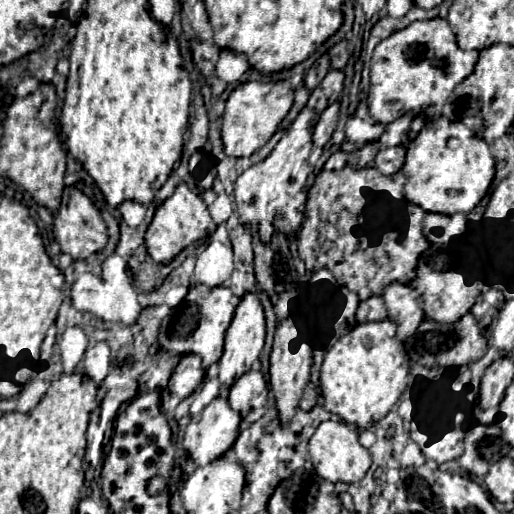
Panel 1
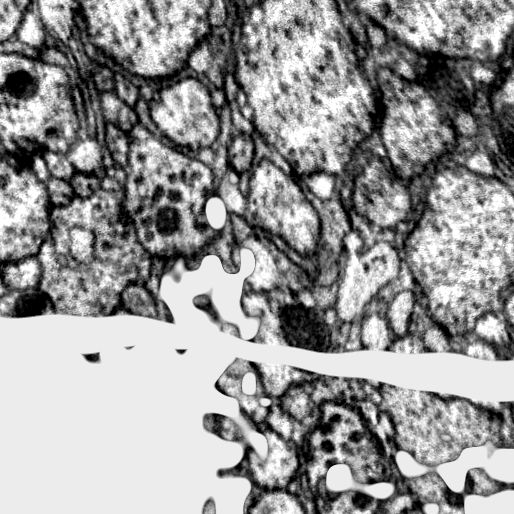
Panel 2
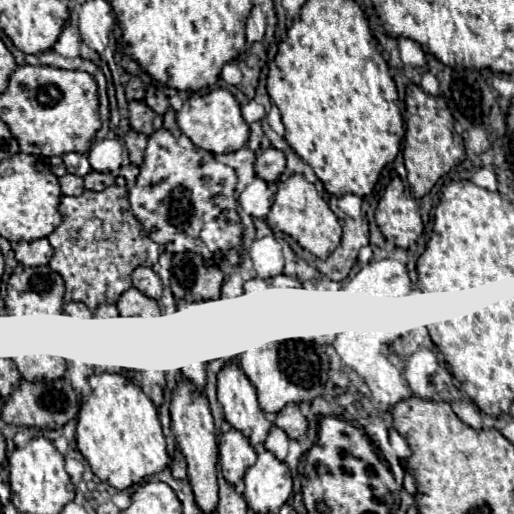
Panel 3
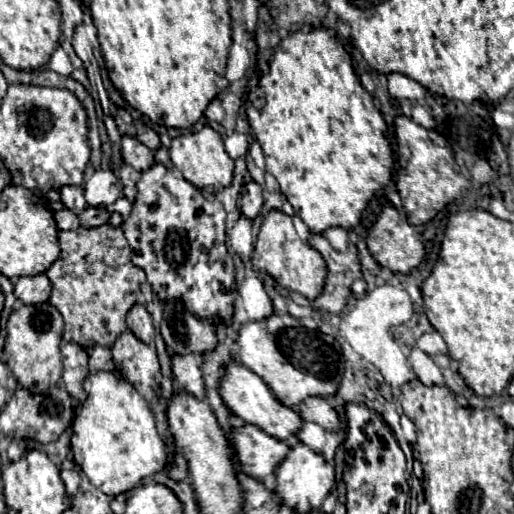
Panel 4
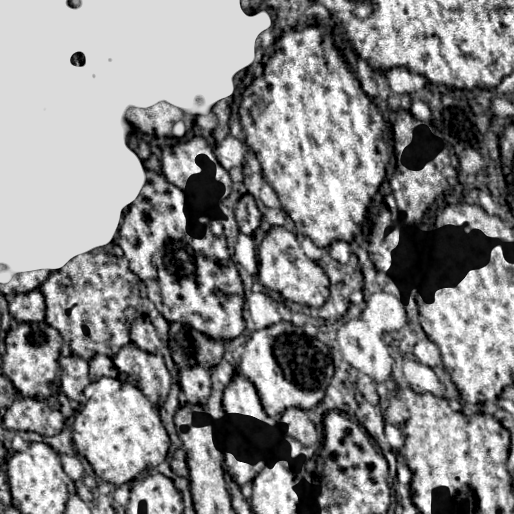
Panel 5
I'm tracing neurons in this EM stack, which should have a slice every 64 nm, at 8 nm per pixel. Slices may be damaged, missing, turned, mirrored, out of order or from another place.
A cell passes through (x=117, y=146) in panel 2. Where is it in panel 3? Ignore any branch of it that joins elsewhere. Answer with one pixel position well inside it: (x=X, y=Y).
(x=136, y=143)

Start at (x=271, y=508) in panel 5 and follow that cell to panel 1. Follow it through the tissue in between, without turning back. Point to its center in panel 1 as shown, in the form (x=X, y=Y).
(x=211, y=433)

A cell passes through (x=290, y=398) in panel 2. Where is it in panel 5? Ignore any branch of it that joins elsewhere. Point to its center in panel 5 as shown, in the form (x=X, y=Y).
(x=296, y=423)

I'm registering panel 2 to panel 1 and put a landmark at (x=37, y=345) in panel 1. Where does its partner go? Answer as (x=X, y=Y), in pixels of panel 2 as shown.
(x=430, y=295)

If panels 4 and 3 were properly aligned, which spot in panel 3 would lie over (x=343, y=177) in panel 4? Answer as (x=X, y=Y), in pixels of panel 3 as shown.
(x=362, y=151)

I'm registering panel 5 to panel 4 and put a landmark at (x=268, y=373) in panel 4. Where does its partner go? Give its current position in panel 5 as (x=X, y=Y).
(x=262, y=378)

